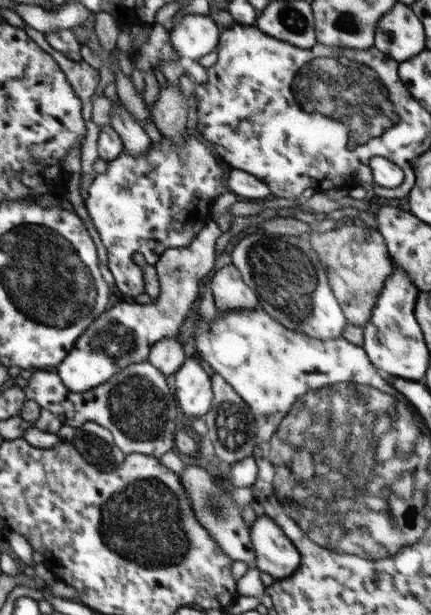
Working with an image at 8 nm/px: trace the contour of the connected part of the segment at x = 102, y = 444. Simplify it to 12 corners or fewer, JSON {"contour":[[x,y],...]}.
{"contour":[[95,422],[71,442],[92,466],[120,467],[125,454],[112,432]]}

